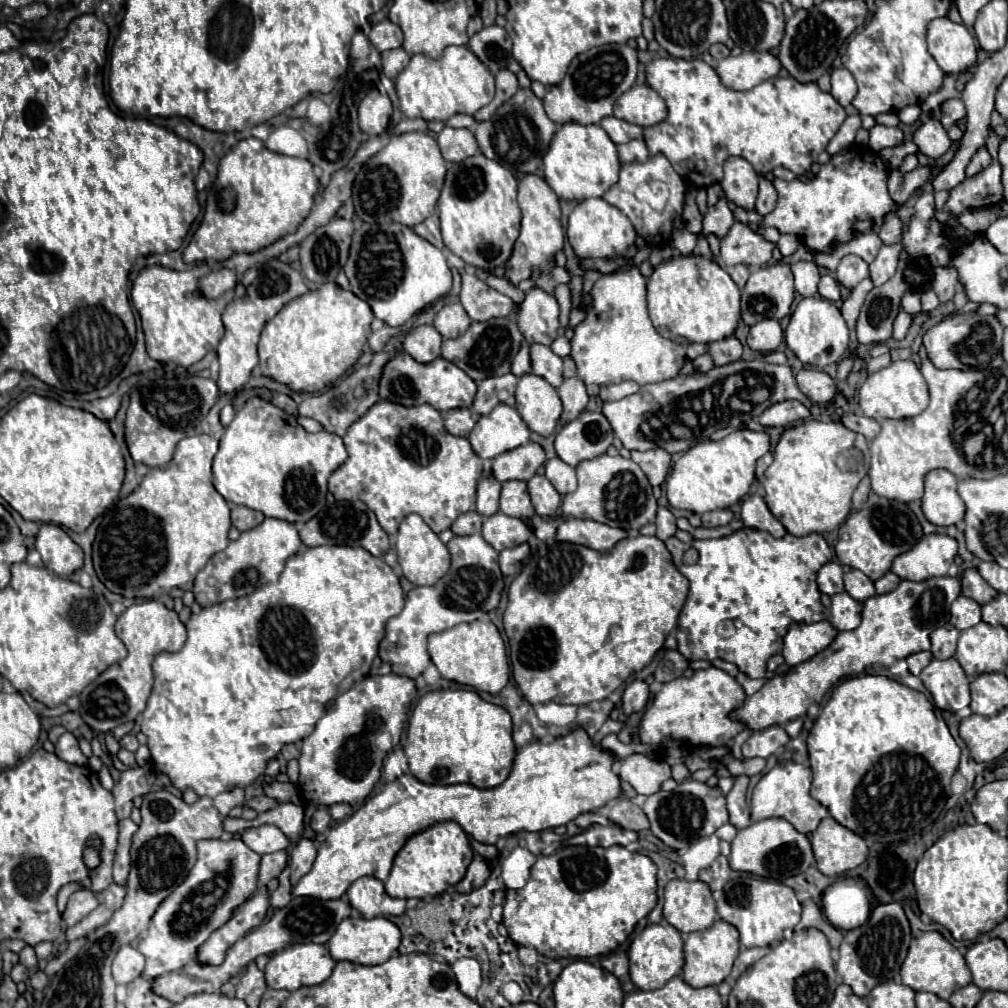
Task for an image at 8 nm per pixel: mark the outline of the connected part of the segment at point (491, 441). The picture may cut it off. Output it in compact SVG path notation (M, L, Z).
M499 404L477 420L475 428L469 434L473 450L481 458L495 458L507 450L513 450L529 442L529 428L519 416L519 412L507 404Z

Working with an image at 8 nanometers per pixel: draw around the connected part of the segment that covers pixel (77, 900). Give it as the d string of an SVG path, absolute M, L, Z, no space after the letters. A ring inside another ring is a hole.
M77 890L69 896L69 902L67 902L67 908L63 912L63 920L67 926L75 926L77 922L81 922L89 912L95 910L97 906L97 898L91 890Z

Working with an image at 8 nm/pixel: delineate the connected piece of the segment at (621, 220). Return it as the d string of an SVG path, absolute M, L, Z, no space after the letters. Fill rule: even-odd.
M587 198L579 202L573 212L569 214L567 226L567 240L573 246L579 258L611 258L623 254L635 242L635 228L633 224L621 214L619 208L611 206L603 198Z

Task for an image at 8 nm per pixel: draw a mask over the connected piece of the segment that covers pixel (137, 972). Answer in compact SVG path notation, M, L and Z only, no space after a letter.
M121 946L113 960L113 978L117 984L129 984L131 980L139 978L145 968L145 958L133 946Z

